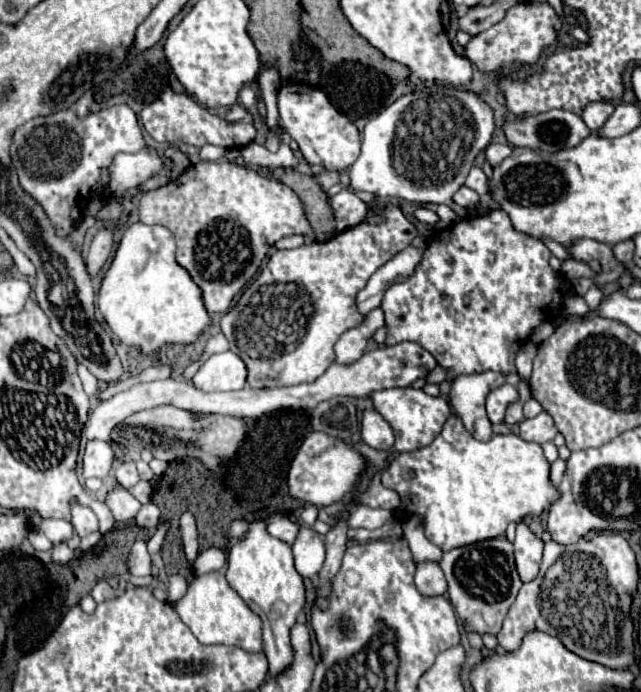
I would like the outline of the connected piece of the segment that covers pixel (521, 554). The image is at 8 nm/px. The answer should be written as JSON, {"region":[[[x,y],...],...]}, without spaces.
{"region":[[[518,523],[514,539],[514,557],[522,583],[528,583],[538,575],[542,561],[542,547],[544,543],[524,523]]]}

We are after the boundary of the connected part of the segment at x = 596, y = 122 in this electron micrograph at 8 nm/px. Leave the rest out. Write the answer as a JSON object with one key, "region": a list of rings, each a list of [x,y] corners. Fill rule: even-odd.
{"region":[[[596,101],[596,103],[590,103],[584,113],[582,113],[582,119],[584,123],[588,125],[588,129],[594,131],[594,127],[602,127],[602,123],[606,123],[606,119],[612,115],[614,111],[614,105],[612,103],[602,103],[602,101]]]}

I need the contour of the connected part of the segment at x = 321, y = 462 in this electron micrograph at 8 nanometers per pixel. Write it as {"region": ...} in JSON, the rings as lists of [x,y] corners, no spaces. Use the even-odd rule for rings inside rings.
{"region":[[[310,433],[302,445],[298,447],[286,481],[288,481],[288,491],[294,499],[310,503],[314,507],[326,507],[336,501],[340,501],[348,491],[354,489],[354,483],[358,483],[358,475],[366,467],[366,459],[348,445],[342,439],[330,439],[328,435],[322,433]]]}

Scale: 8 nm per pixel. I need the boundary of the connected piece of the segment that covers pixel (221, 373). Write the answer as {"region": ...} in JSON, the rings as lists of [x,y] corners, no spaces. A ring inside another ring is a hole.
{"region":[[[232,351],[210,355],[192,377],[200,391],[240,391],[246,387],[246,365]]]}

